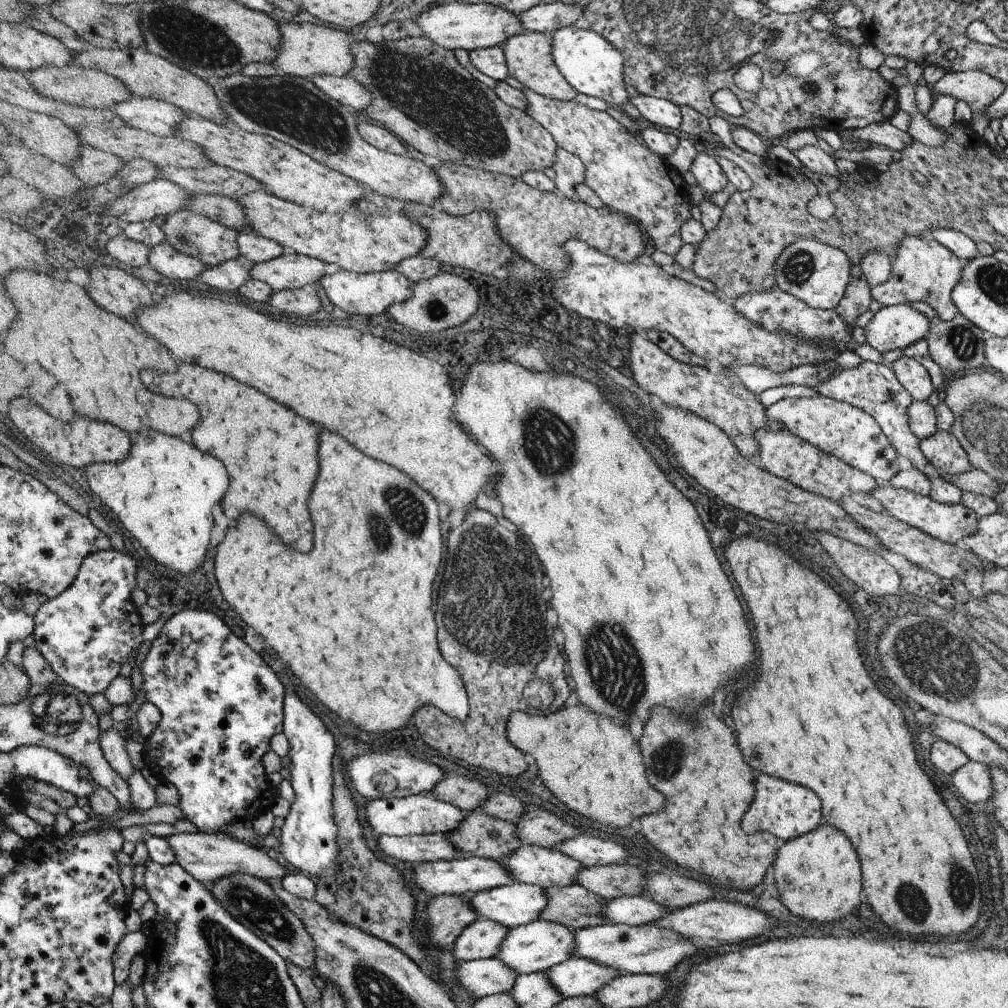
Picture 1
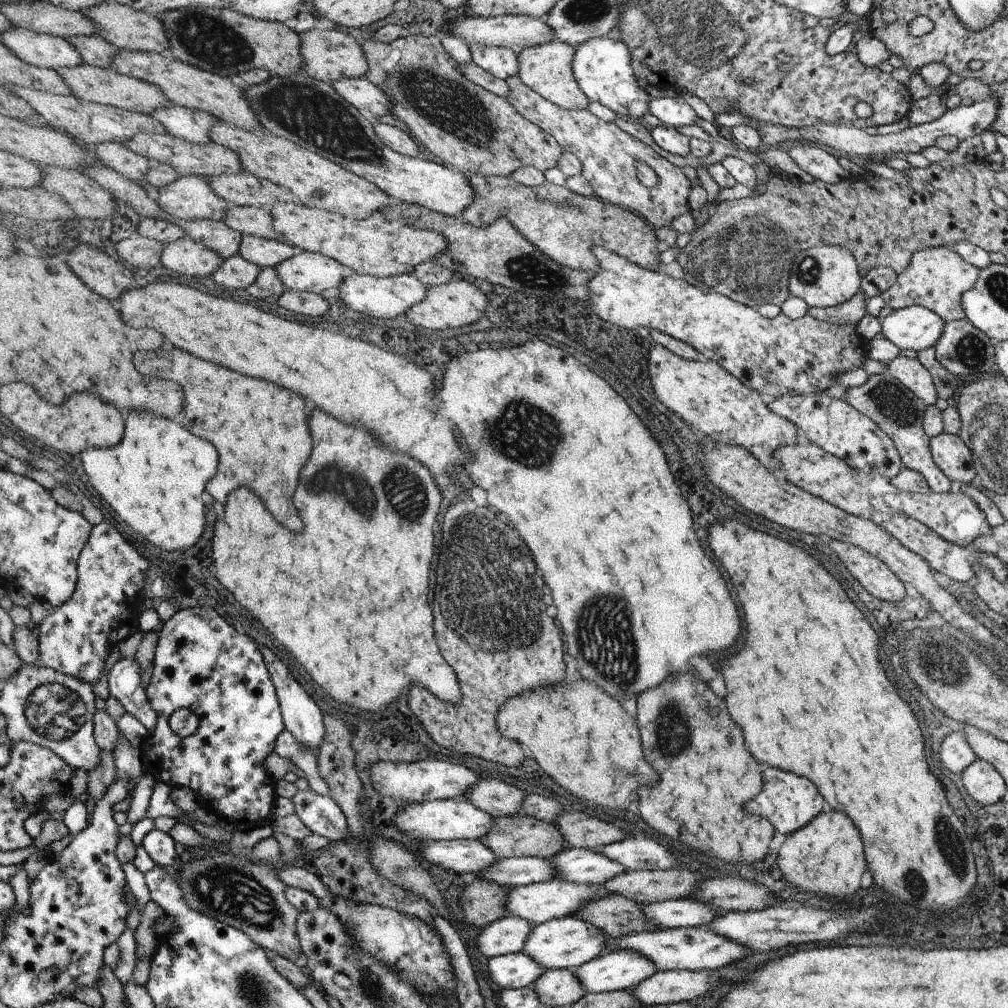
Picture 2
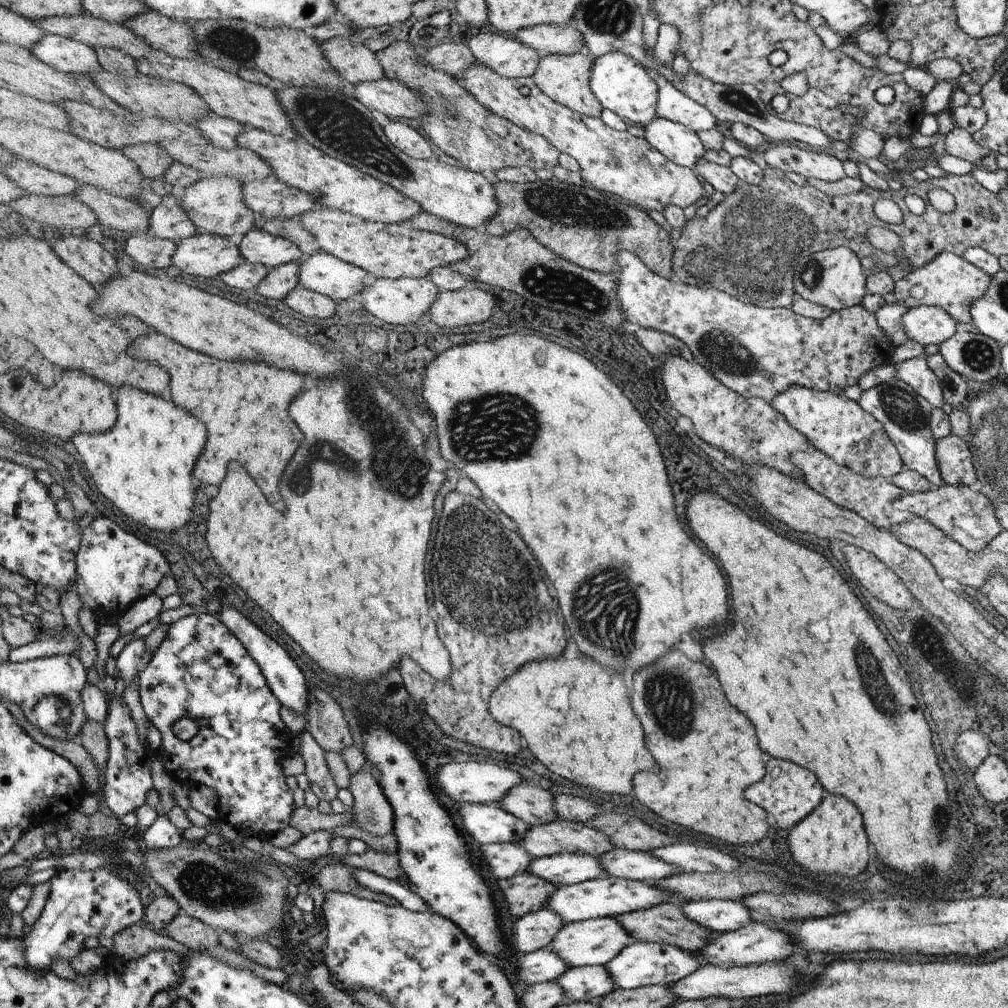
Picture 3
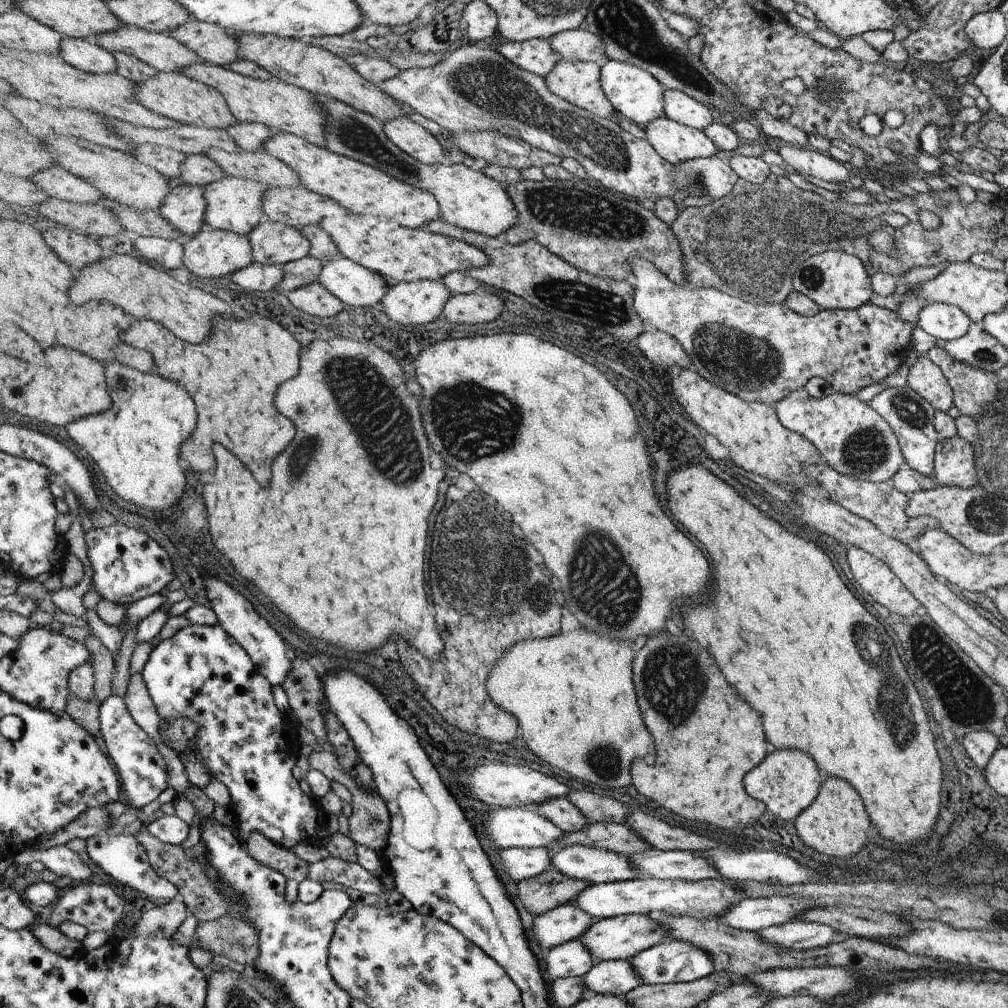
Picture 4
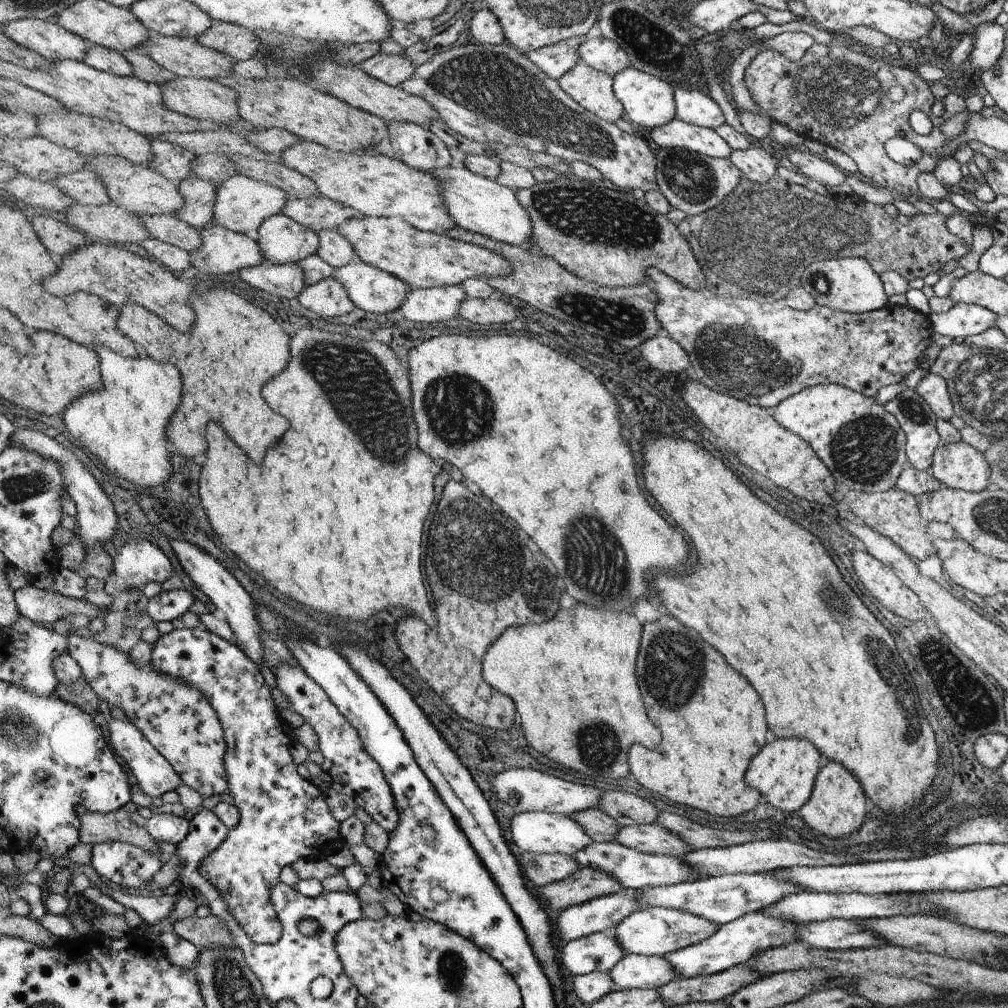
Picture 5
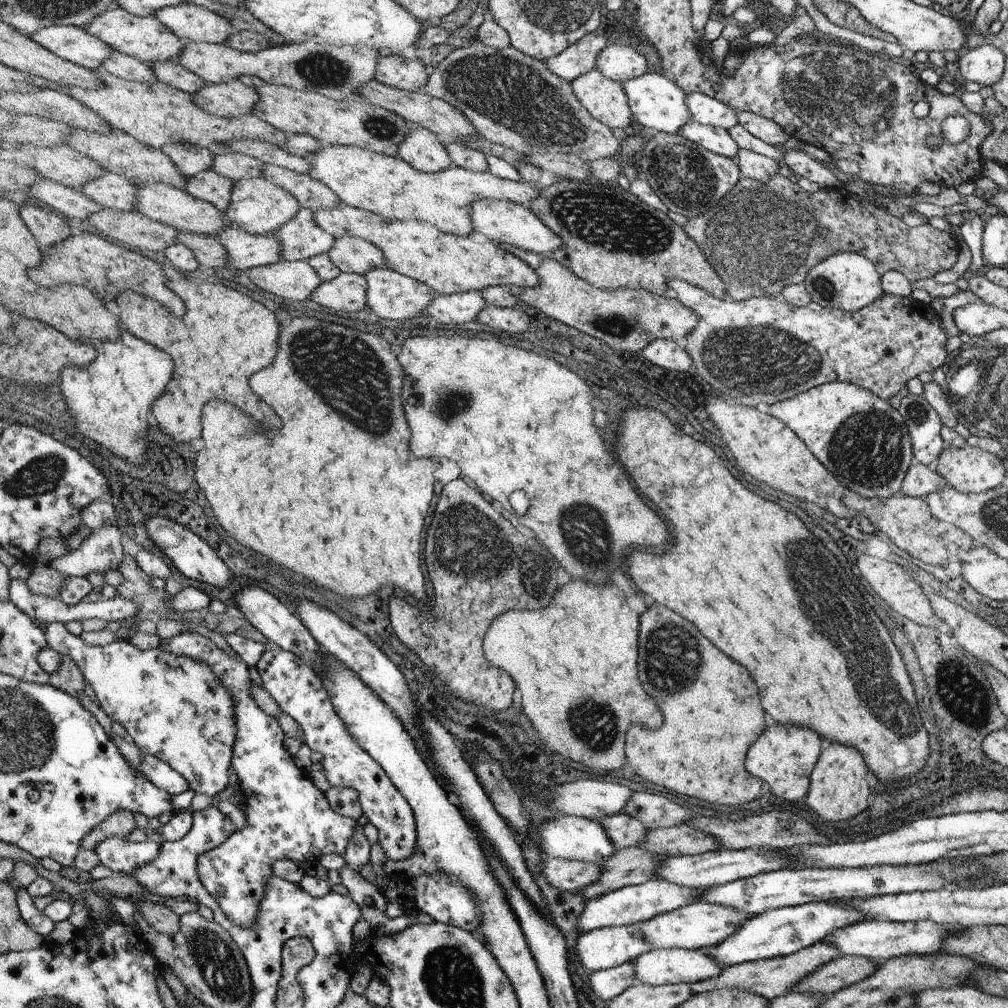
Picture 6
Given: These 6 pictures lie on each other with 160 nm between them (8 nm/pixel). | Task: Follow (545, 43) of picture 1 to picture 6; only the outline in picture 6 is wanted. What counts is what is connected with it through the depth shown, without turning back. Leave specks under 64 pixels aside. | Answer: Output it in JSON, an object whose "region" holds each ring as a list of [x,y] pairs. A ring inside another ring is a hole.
{"region":[[[598,68],[571,82],[582,105],[612,130],[628,128],[634,119],[623,83],[609,79]]]}

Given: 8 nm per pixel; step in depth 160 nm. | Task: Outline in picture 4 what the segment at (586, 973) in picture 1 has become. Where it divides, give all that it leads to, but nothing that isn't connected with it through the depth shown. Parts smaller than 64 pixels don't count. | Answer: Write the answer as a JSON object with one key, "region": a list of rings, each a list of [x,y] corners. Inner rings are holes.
{"region":[[[673,939],[668,943],[656,945],[652,949],[643,951],[636,957],[631,958],[630,962],[636,968],[637,973],[640,974],[643,984],[646,985],[695,981],[708,977],[716,971],[713,958],[707,950],[680,939]]]}

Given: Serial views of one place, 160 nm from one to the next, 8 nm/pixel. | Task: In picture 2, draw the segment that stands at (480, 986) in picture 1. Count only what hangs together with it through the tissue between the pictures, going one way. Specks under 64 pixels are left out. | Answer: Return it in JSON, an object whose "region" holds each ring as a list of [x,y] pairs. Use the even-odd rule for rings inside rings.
{"region":[[[524,951],[489,958],[488,972],[492,978],[492,986],[496,990],[521,989],[530,987],[546,972]]]}

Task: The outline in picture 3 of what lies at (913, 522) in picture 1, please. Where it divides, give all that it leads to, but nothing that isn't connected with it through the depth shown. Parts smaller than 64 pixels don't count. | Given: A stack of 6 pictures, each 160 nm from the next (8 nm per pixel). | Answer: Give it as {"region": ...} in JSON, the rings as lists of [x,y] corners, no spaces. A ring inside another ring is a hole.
{"region":[[[944,484],[926,492],[904,494],[902,500],[898,499],[893,506],[894,509],[900,509],[902,512],[906,510],[910,514],[928,519],[944,531],[945,535],[975,553],[986,550],[986,546],[1004,530],[997,519],[991,499],[981,491],[974,492],[964,485]]]}

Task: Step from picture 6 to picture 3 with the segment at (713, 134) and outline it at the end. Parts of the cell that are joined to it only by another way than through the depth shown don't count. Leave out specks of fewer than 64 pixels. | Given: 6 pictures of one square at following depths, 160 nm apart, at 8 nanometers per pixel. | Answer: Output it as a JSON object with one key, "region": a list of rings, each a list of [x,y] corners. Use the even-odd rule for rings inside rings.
{"region":[[[657,116],[644,129],[644,138],[667,156],[668,160],[680,166],[694,170],[695,162],[702,159],[708,151],[696,131],[667,118]]]}

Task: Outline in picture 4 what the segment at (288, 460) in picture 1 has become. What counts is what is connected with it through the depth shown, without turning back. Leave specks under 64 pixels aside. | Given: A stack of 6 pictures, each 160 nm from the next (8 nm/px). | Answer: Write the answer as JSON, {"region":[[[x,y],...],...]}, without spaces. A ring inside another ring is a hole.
{"region":[[[248,314],[246,318],[234,318],[234,316],[218,316],[212,322],[212,332],[210,338],[202,344],[188,344],[184,340],[177,338],[166,327],[154,320],[134,320],[131,330],[126,330],[123,340],[131,344],[132,348],[146,350],[153,358],[156,372],[168,380],[176,378],[176,382],[184,382],[188,390],[192,390],[192,398],[196,398],[196,410],[200,410],[200,422],[196,424],[196,430],[192,432],[192,438],[184,442],[184,460],[188,462],[190,470],[198,472],[212,472],[216,466],[214,454],[212,454],[212,444],[214,442],[224,442],[228,450],[234,454],[240,454],[248,466],[252,466],[254,478],[262,484],[268,486],[270,482],[270,464],[272,460],[292,442],[296,428],[292,420],[284,418],[276,408],[274,408],[274,392],[276,388],[298,374],[298,352],[300,344],[292,338],[288,330],[284,330],[280,324],[276,324],[268,318],[263,318],[260,314]]]}

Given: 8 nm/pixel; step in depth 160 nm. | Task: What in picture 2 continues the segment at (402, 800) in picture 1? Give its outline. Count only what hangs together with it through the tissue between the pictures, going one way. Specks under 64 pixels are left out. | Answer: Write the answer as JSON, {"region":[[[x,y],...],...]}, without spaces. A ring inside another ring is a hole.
{"region":[[[462,795],[453,799],[412,802],[406,812],[396,814],[396,824],[400,830],[408,832],[414,838],[432,841],[453,841],[456,839],[480,840],[491,832],[495,820],[488,811],[479,809],[470,799]]]}

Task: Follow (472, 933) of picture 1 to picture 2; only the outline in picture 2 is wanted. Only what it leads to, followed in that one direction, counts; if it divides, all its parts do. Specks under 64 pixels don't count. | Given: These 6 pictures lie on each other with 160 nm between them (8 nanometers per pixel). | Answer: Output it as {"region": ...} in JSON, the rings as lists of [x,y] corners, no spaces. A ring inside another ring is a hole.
{"region":[[[506,914],[483,928],[475,948],[488,958],[519,953],[533,928],[525,918]]]}

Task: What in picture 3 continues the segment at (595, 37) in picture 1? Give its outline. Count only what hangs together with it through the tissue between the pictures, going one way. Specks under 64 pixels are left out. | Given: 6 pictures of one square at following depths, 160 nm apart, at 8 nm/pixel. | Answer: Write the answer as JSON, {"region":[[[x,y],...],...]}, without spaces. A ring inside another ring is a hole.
{"region":[[[608,53],[598,57],[593,67],[590,85],[596,98],[603,103],[603,108],[615,112],[629,125],[644,128],[658,116],[659,88],[656,88],[656,82],[646,74],[642,65],[638,66],[633,58],[626,58],[624,53]]]}

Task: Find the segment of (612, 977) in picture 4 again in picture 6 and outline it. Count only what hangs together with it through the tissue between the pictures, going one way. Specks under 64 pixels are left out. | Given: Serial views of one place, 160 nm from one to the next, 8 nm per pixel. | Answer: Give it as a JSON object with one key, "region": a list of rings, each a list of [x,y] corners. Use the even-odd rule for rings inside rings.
{"region":[[[652,949],[633,963],[637,980],[652,986],[676,983],[692,985],[720,976],[726,970],[724,965],[719,965],[704,949]]]}

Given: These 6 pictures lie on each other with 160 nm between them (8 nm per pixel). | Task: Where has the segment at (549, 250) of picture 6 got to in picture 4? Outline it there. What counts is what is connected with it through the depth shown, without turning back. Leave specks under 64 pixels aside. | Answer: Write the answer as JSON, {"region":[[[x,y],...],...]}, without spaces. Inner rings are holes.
{"region":[[[314,95],[314,98],[324,108],[324,134],[326,134],[324,148],[326,150],[364,162],[390,174],[392,178],[400,182],[406,182],[414,188],[430,192],[438,200],[439,218],[443,222],[458,226],[463,230],[496,238],[501,238],[508,228],[512,228],[516,222],[519,222],[519,212],[511,201],[510,195],[500,183],[495,182],[486,174],[474,172],[464,164],[453,165],[448,162],[423,164],[395,146],[375,117],[328,96]]]}

